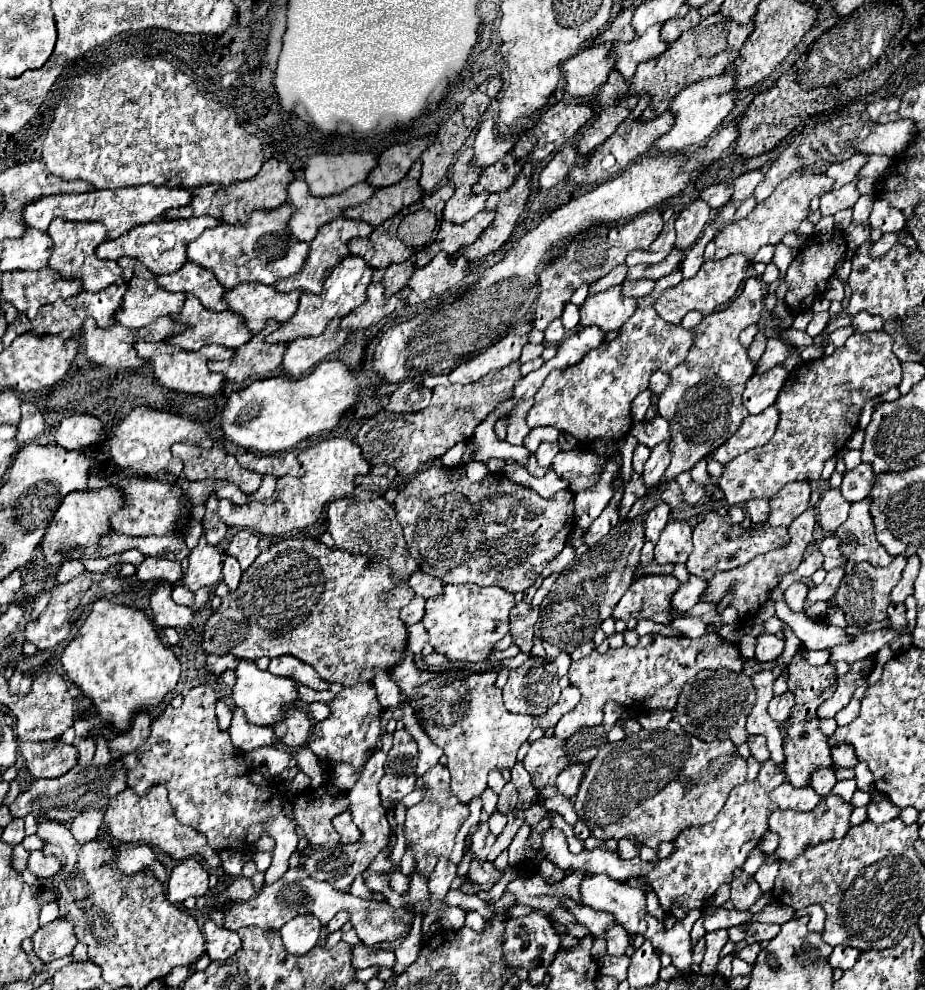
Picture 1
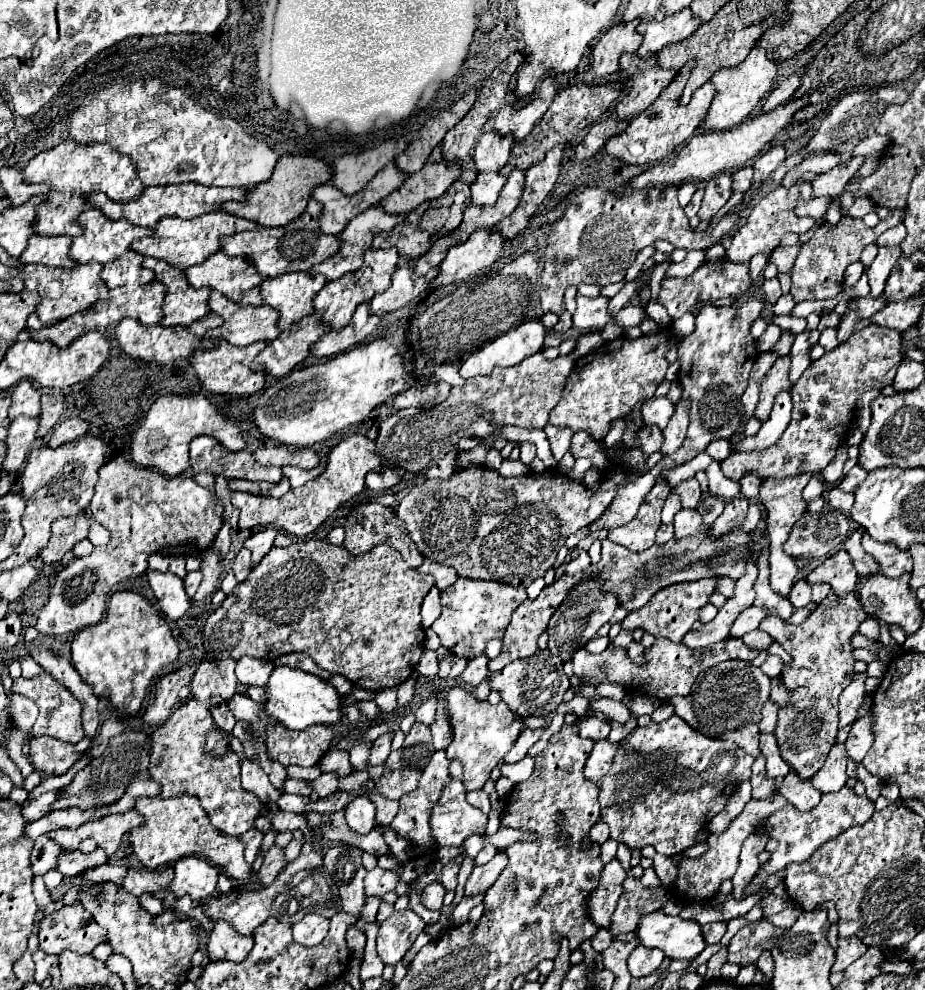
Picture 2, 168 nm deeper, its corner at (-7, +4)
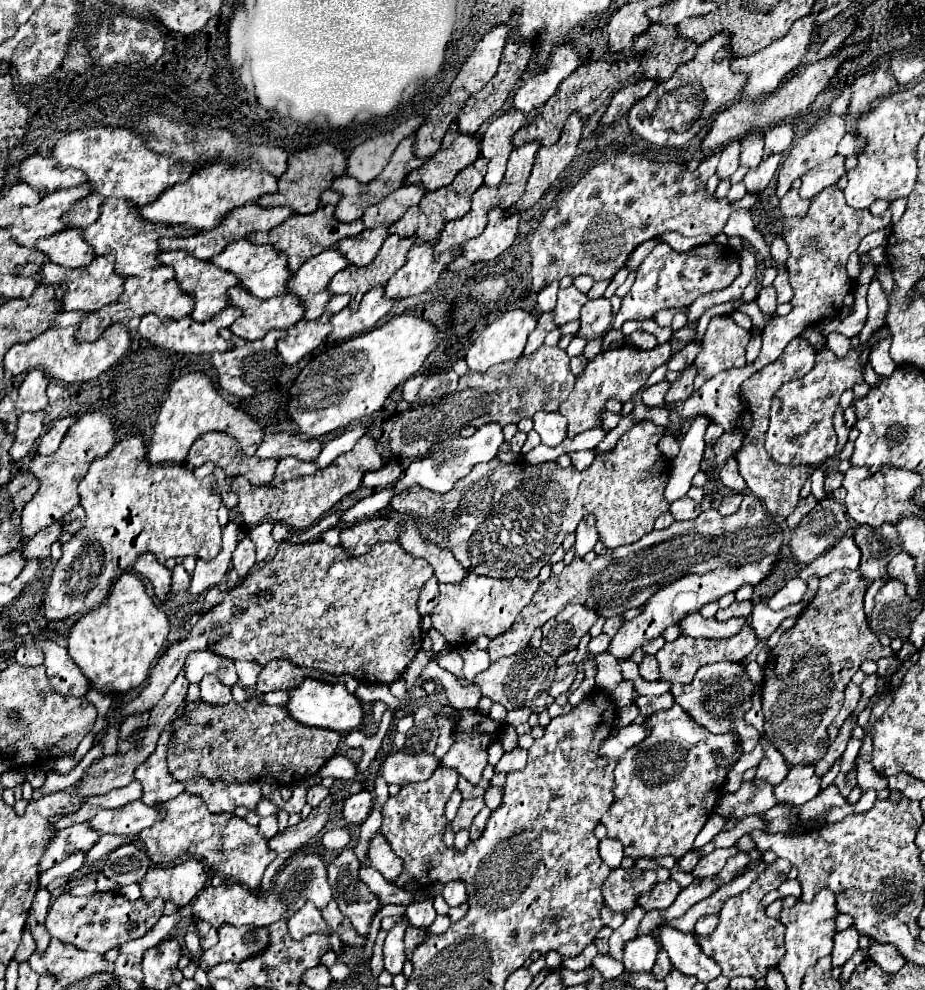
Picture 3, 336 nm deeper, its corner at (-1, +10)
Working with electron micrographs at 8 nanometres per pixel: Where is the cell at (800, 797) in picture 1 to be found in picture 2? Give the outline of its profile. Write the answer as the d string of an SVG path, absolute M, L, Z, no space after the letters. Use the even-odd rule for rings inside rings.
M790 771L782 779L778 791L782 791L782 795L788 799L788 803L792 803L800 811L806 811L806 809L816 807L820 803L820 795L822 795L818 789L812 787L810 781L800 779L794 771Z

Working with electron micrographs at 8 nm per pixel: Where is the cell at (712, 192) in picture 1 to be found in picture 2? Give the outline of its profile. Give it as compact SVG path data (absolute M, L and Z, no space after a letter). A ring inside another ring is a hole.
M746 165L746 167L738 169L738 171L734 171L732 173L732 191L746 193L750 189L750 185L752 185L752 175L754 175L752 165Z

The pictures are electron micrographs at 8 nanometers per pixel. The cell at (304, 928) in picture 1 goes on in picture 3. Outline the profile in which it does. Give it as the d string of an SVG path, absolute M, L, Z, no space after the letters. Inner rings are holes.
M306 903L298 913L288 919L288 929L294 939L304 939L312 933L327 933L330 946L336 953L343 952L339 936L330 929L330 925L322 919L322 913L314 907L314 903Z

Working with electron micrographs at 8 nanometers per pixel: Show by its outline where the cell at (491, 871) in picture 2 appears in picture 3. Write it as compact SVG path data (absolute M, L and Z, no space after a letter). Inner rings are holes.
M450 881L442 889L442 897L448 903L448 907L458 907L466 903L466 887L462 881Z

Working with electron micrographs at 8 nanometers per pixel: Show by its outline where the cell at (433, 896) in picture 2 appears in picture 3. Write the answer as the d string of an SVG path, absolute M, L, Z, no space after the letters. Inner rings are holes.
M420 901L420 903L408 905L406 915L408 915L408 921L410 921L412 927L426 929L426 927L432 925L432 921L436 917L436 911L432 907L432 901Z

